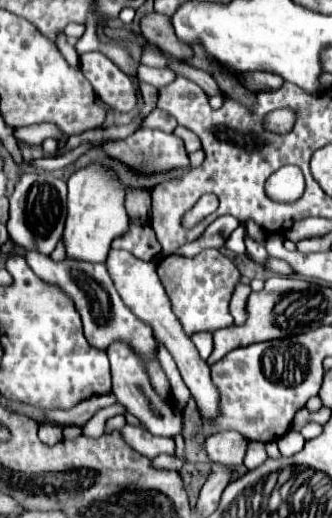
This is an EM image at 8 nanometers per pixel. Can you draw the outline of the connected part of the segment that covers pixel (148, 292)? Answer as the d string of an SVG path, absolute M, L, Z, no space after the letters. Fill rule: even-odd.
M111 250L109 256L107 256L107 260L105 260L105 266L107 266L109 276L113 278L113 284L115 284L117 292L119 292L121 300L125 302L125 306L141 322L145 322L153 330L155 340L159 344L163 344L171 352L173 360L177 362L177 368L181 372L183 382L187 384L187 388L191 390L193 398L197 400L197 406L199 406L201 416L211 416L213 418L217 414L217 390L213 388L211 374L209 374L209 366L207 366L205 360L201 360L195 344L183 332L183 326L181 326L179 318L173 314L171 300L165 294L165 290L161 288L161 282L159 282L157 272L155 272L155 264L153 262L137 260L133 254L129 254L125 250Z

